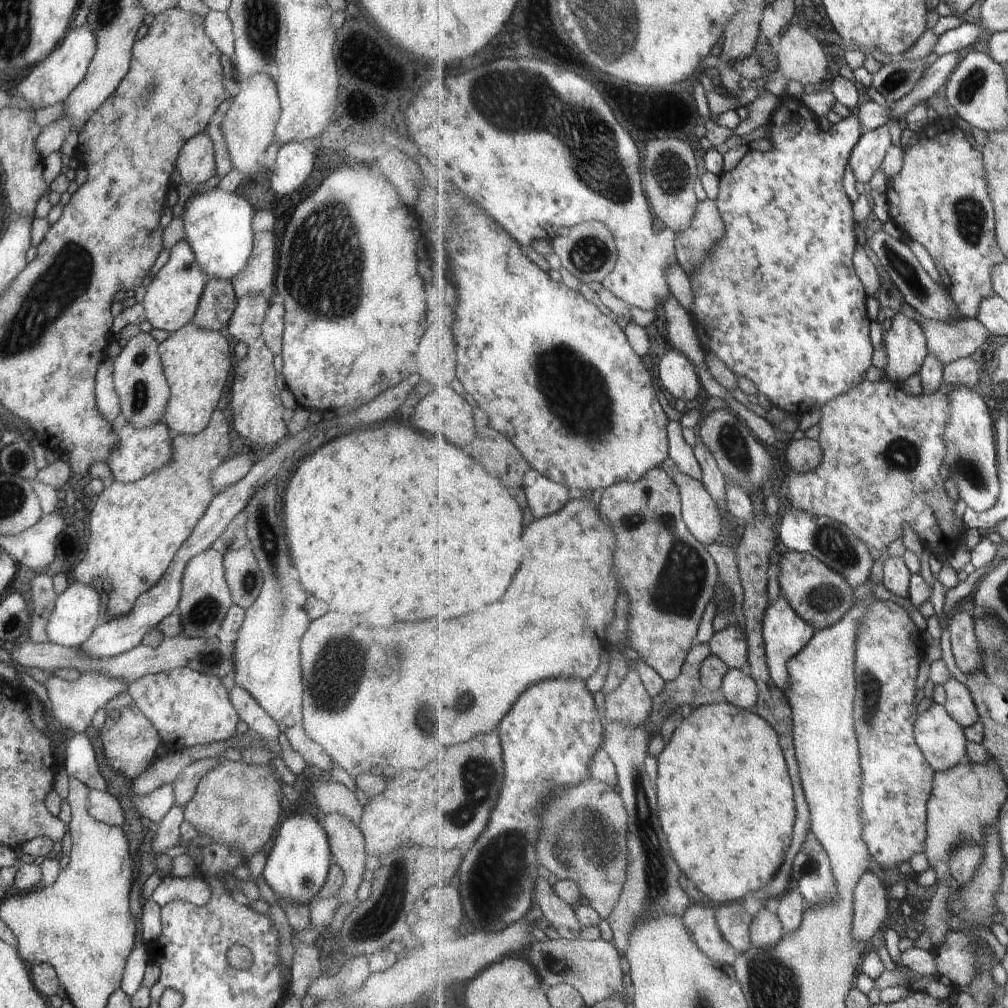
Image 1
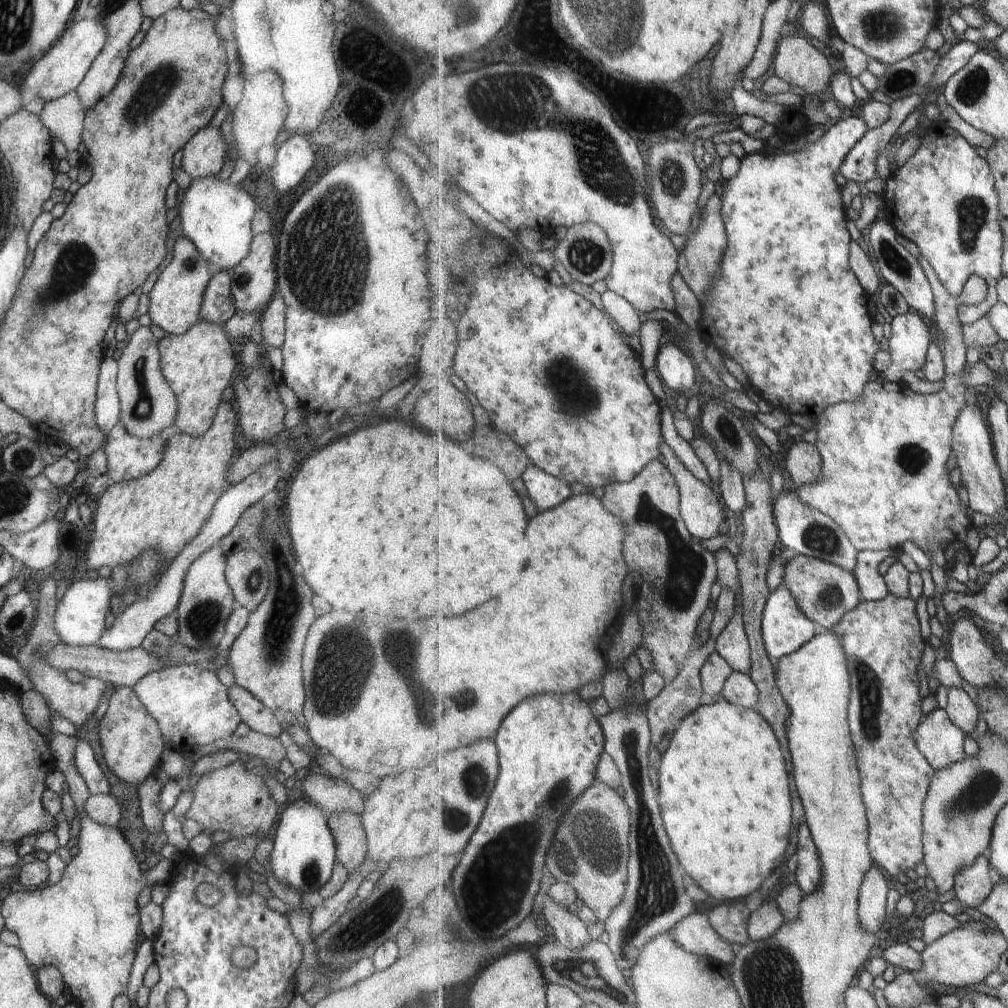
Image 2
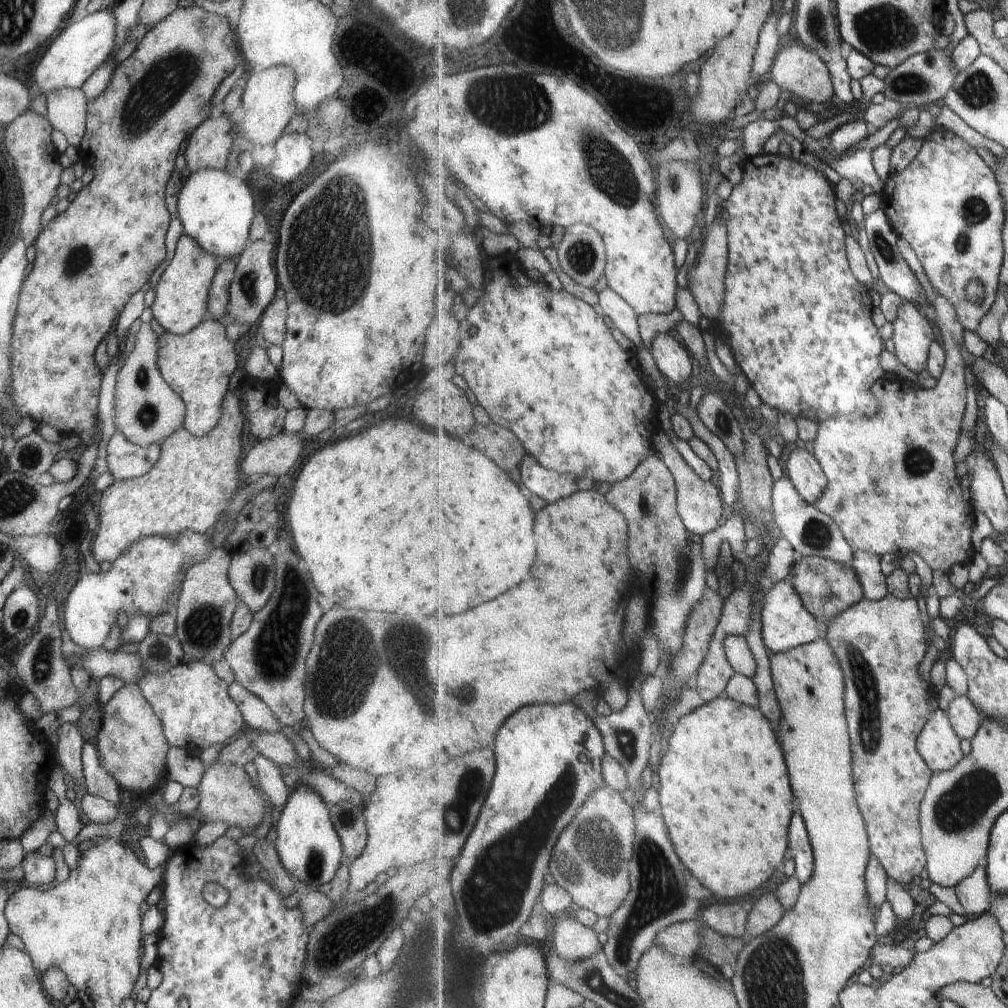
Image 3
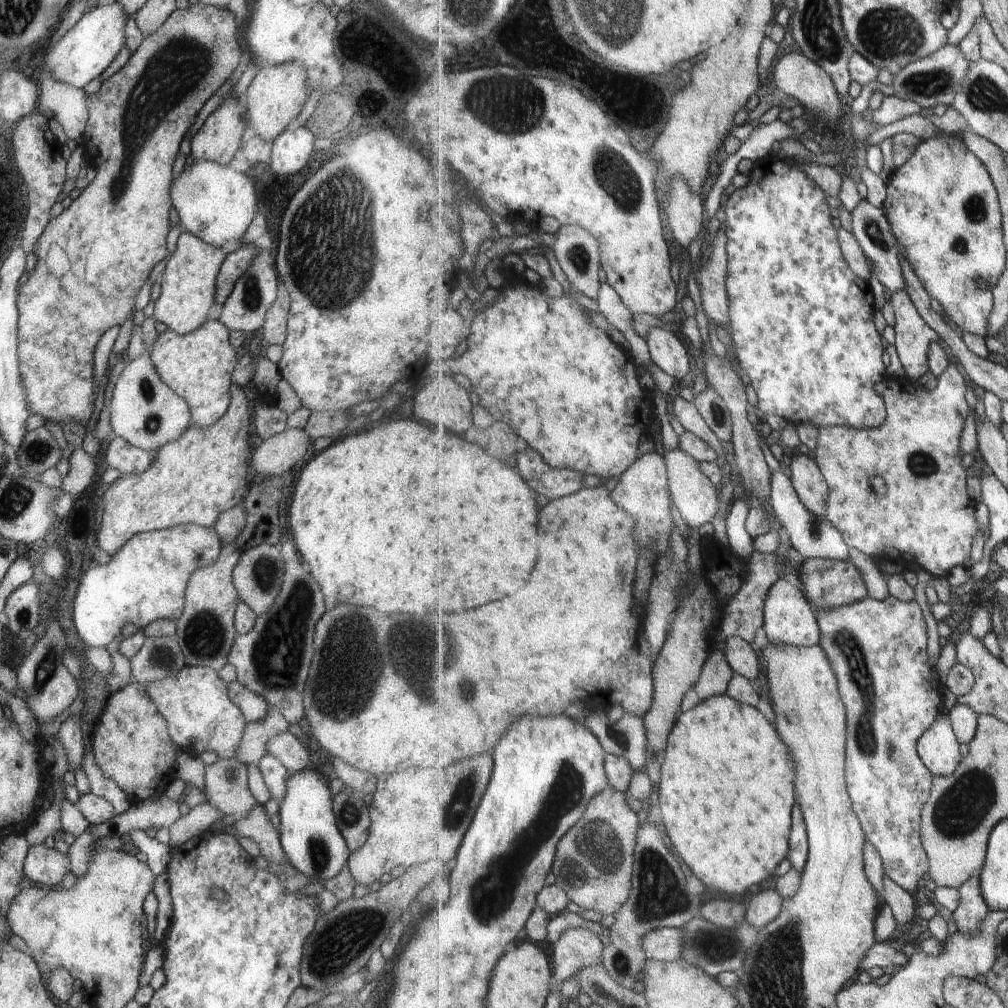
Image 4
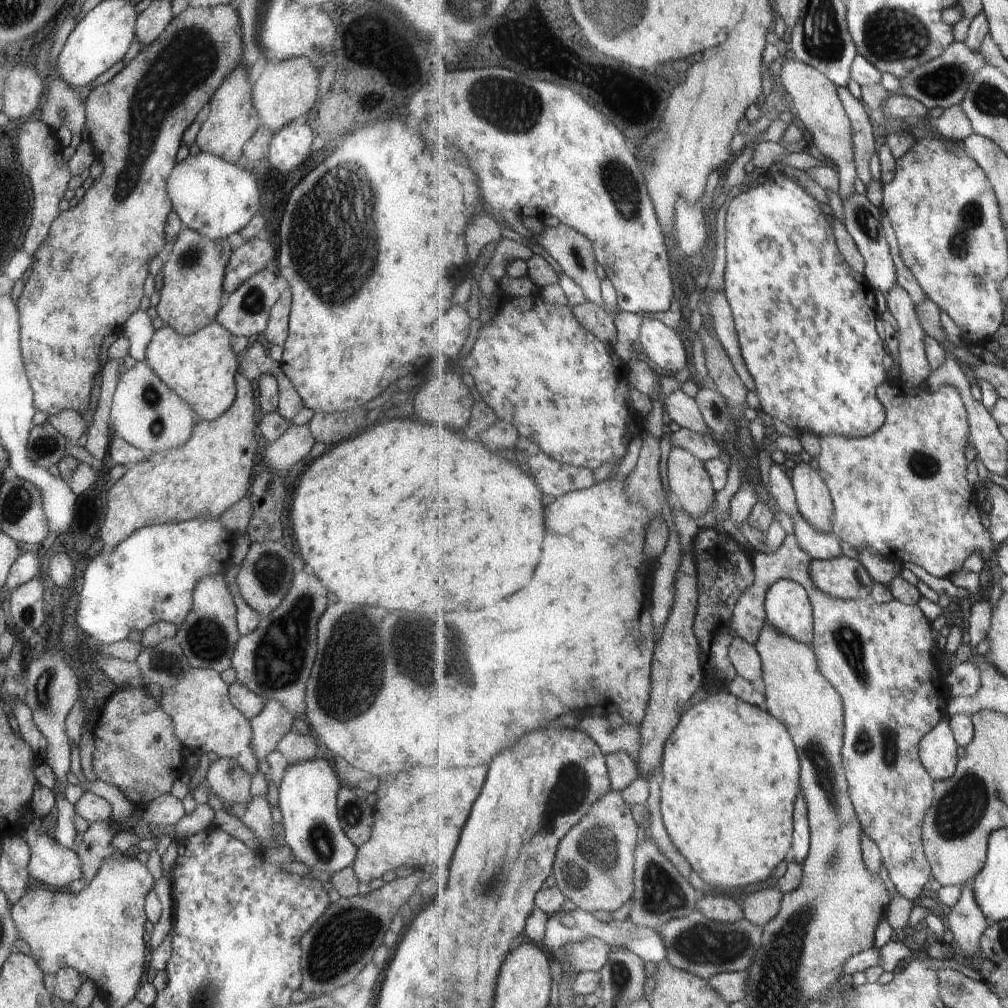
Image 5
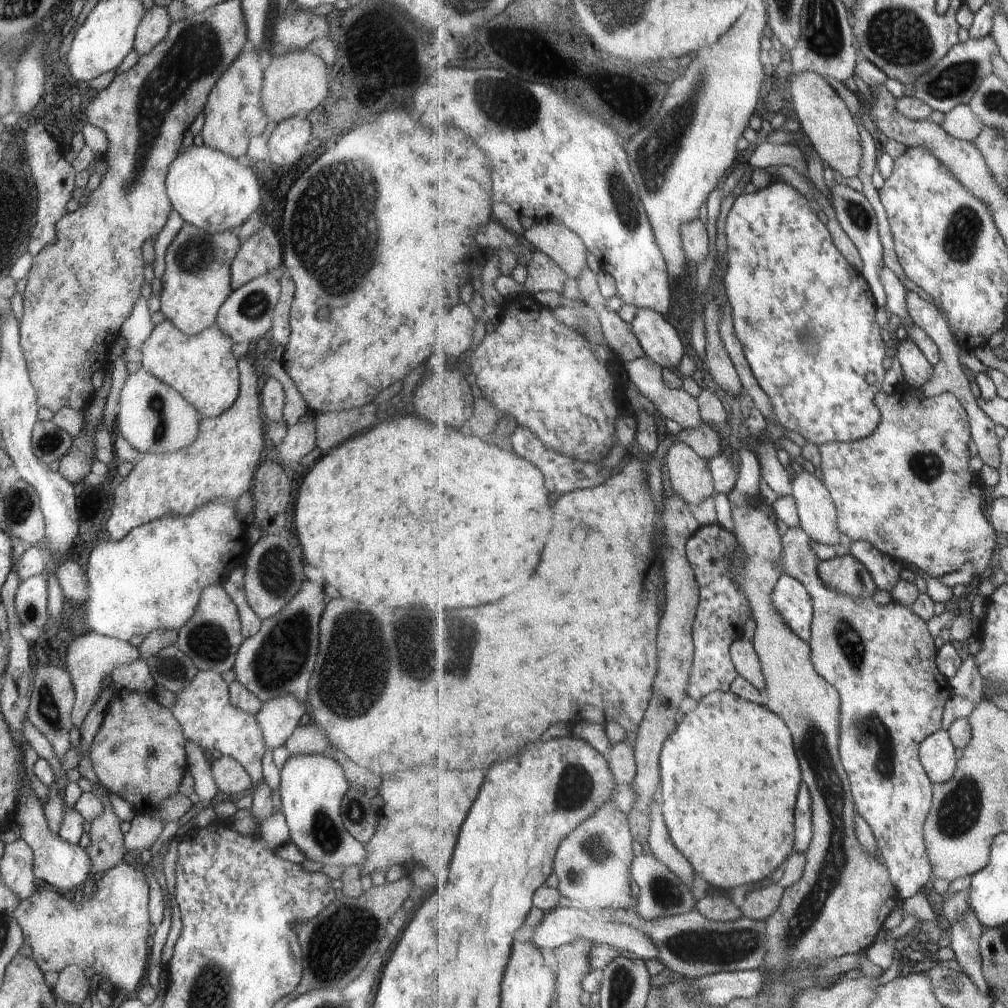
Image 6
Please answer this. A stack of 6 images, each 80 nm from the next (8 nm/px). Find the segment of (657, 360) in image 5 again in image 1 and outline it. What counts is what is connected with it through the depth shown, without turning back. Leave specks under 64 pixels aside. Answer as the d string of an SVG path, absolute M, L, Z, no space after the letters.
M674 348L660 358L656 378L675 399L683 402L697 398L701 390L696 366Z

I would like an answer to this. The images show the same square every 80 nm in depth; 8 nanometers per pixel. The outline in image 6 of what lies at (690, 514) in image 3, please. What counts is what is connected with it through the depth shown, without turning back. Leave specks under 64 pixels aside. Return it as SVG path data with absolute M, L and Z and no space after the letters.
M687 443L673 444L664 460L672 488L689 504L699 504L717 492L710 459L697 454Z

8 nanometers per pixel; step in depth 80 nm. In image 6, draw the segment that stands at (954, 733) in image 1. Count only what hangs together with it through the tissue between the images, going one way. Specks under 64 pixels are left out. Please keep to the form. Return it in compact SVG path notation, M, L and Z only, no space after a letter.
M942 729L928 736L920 746L920 759L933 784L945 784L958 767L957 747L950 734Z

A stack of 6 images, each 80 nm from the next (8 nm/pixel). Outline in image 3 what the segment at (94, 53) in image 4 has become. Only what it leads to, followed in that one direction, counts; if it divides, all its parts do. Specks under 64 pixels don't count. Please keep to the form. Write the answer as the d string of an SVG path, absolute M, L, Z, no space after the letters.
M107 7L81 15L81 20L64 26L51 42L33 70L32 82L44 94L59 87L79 89L89 75L108 58L114 48L115 35L112 12Z

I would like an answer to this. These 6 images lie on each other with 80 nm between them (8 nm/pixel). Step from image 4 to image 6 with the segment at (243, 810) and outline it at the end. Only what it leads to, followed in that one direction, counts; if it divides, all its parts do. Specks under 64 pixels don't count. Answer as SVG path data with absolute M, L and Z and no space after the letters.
M221 755L210 762L215 786L219 792L226 796L233 796L250 788L252 782L247 771L234 759L227 755Z

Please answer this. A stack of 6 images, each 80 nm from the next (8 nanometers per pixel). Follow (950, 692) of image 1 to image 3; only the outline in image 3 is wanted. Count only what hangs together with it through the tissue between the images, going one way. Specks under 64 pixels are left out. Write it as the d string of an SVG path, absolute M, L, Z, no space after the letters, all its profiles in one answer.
M955 694L947 711L956 733L963 740L970 741L976 736L983 720L968 695Z

